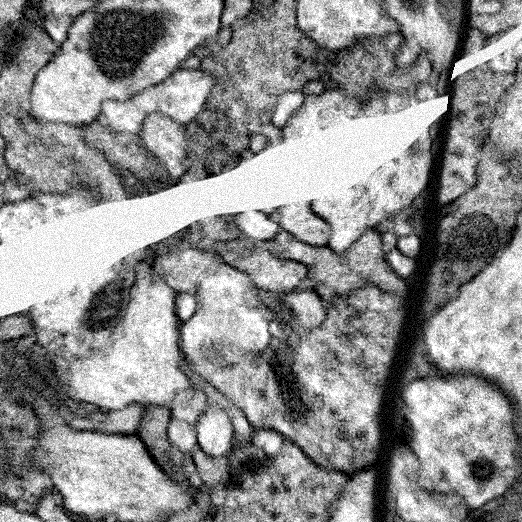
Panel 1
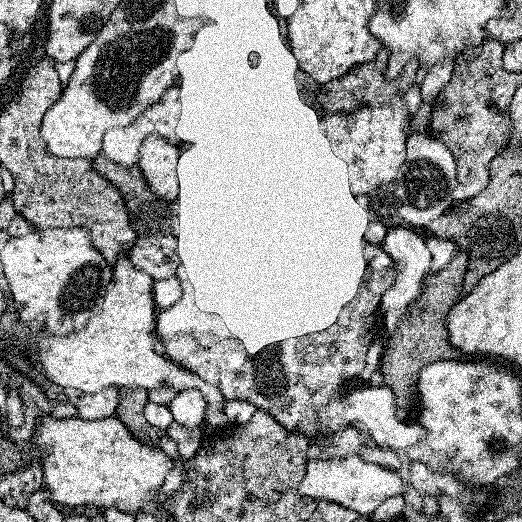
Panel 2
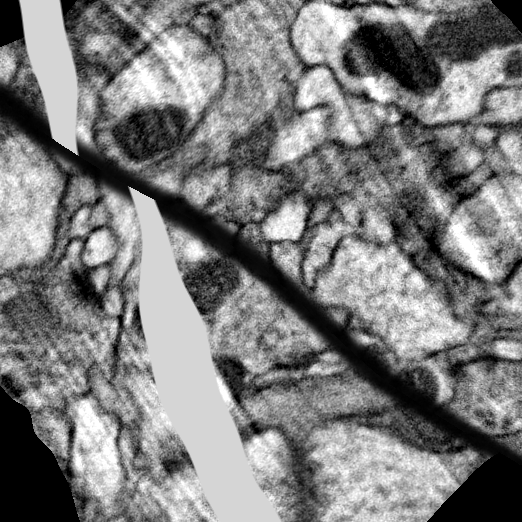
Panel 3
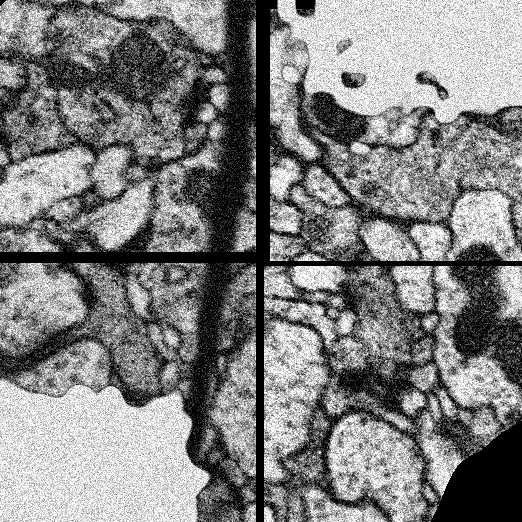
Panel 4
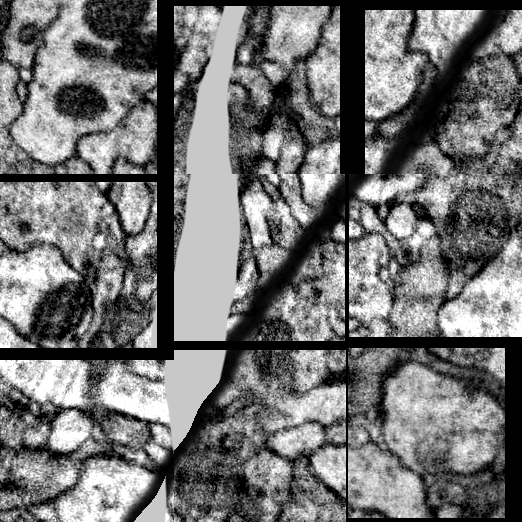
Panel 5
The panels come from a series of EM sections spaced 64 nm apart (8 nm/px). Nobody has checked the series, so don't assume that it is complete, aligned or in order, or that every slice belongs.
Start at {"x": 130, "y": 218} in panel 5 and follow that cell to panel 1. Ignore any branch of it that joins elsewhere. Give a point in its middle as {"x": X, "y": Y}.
{"x": 167, "y": 141}

